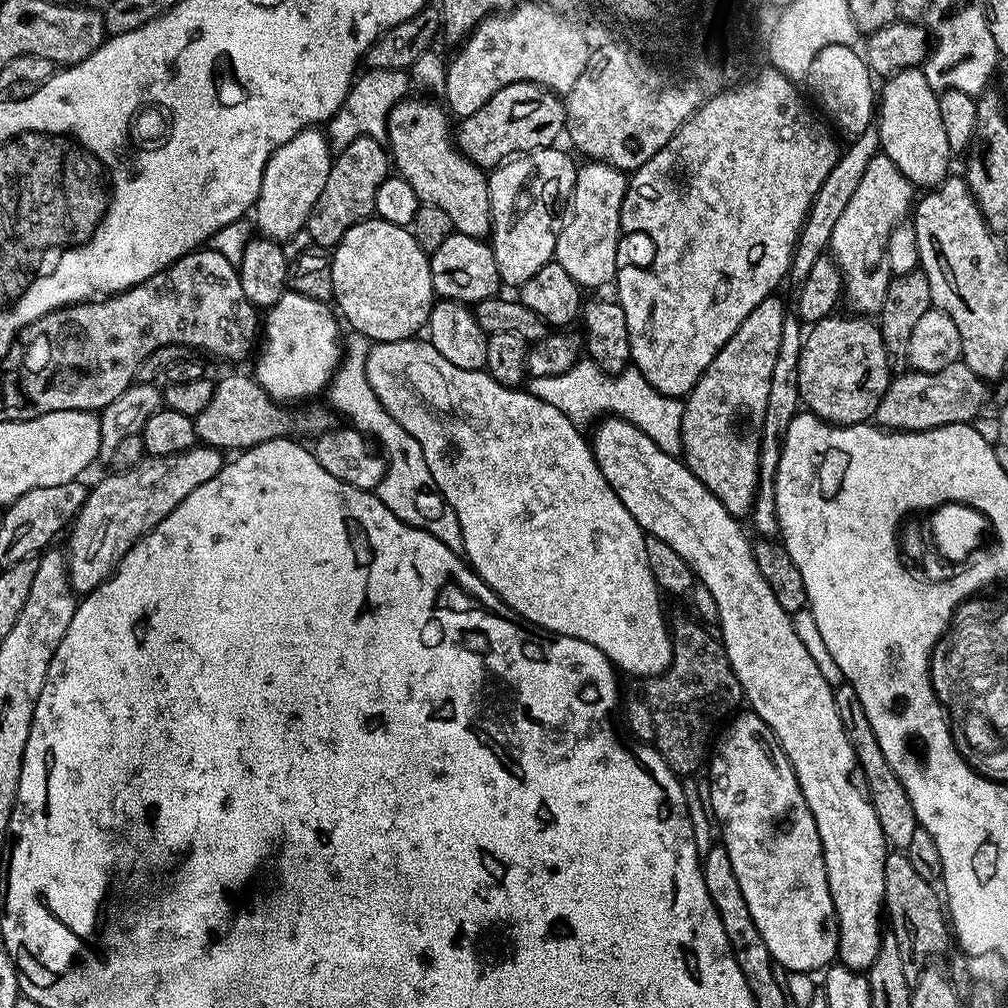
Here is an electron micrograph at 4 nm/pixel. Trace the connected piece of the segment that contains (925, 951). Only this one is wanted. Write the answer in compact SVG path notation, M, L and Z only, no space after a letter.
M889 851L884 867L884 906L892 915L890 931L898 938L901 950L916 960L928 960L939 952L947 953L950 940L950 920L939 891L914 870L907 851Z

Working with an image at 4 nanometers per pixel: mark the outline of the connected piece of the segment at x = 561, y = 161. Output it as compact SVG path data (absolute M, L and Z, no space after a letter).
M553 146L517 155L487 173L492 211L490 243L501 285L519 289L555 257L558 224L552 221L552 207L563 196L571 197L577 171L577 161L572 161L560 146Z

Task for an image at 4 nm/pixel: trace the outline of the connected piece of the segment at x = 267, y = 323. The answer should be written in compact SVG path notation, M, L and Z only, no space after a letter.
M285 291L278 302L267 309L262 320L262 340L264 349L260 352L260 361L256 364L254 379L268 392L268 395L277 402L284 400L300 400L303 396L312 396L329 387L330 381L340 367L342 351L340 352L340 324L337 313L324 305L323 299L309 296L302 292Z

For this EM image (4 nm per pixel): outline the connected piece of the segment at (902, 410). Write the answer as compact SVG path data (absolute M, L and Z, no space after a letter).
M956 360L950 366L942 366L937 372L908 370L905 376L897 375L889 383L884 397L876 407L875 423L884 430L902 432L925 432L947 424L971 424L981 415L984 399L988 396L989 385L964 364Z

